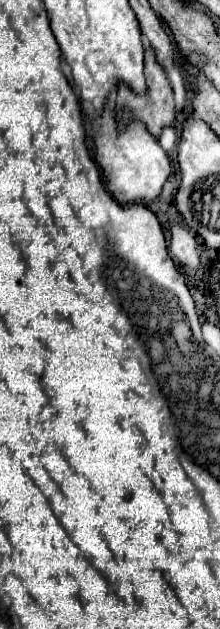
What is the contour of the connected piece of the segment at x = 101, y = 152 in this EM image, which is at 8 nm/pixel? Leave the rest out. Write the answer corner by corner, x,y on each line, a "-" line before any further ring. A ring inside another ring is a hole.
108,110
102,116
96,116
96,124
100,126
100,132
96,132
96,140
94,140
96,162
102,166
104,180
112,196
124,206
134,202
156,200
162,192
164,182
172,172
170,160
156,142
156,138
148,134
148,130
140,122
132,122
126,130
120,132
116,128
114,116

